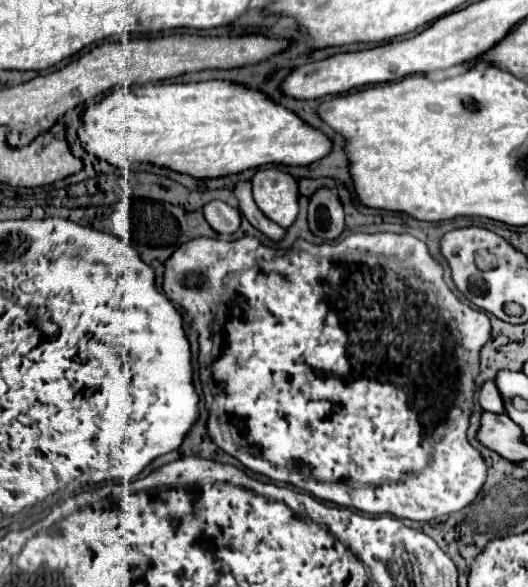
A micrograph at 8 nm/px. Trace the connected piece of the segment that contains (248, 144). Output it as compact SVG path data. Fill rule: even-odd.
M202 81L202 83L170 83L144 87L118 87L100 103L82 113L82 129L78 131L82 147L100 159L118 167L130 167L132 161L148 161L166 165L178 173L192 177L222 177L262 165L310 165L332 151L332 141L316 127L308 125L294 111L270 99L264 91L232 81Z

